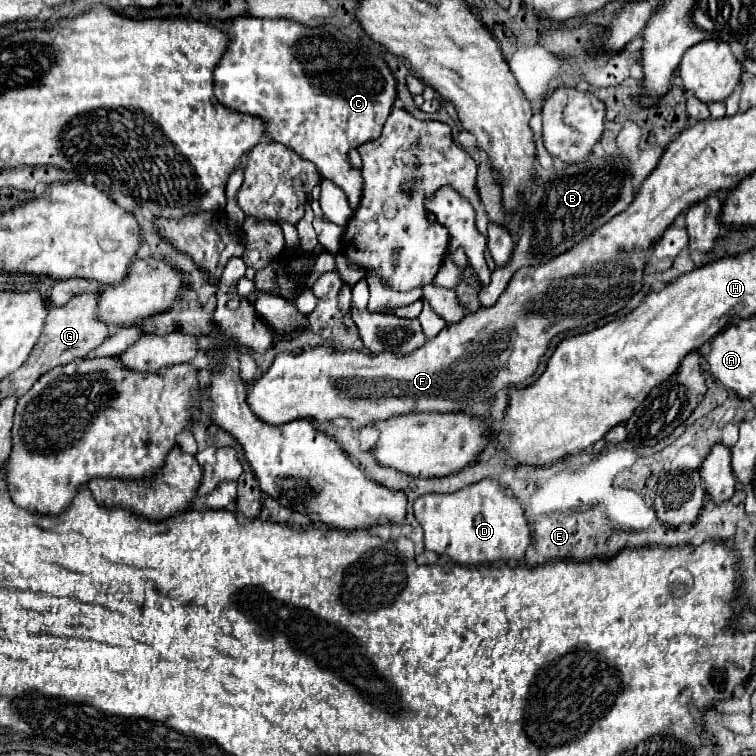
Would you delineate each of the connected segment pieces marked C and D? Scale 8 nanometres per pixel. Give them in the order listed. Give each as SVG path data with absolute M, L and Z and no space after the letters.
M238 15L230 21L226 33L228 47L214 69L216 99L236 113L260 117L264 121L264 133L272 143L280 143L314 163L324 179L330 179L344 189L350 209L356 211L356 205L360 205L362 177L360 169L352 167L348 153L382 133L382 125L396 99L396 79L376 47L346 33L346 29L326 29L322 25L310 27L282 17L260 19Z
M494 479L478 481L470 487L464 487L456 493L426 493L414 501L414 517L424 529L424 543L428 551L436 555L448 555L460 565L490 565L500 561L524 561L526 549L532 543L532 529L526 519L526 513L518 499L510 497L508 491Z

